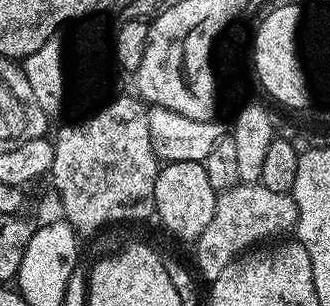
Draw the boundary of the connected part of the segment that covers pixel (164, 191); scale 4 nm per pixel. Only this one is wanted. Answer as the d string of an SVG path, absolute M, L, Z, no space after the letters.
M171 160L159 167L154 187L154 212L176 239L198 241L200 234L208 230L208 222L212 222L217 201L212 182L208 182L208 170L204 170L201 160Z

